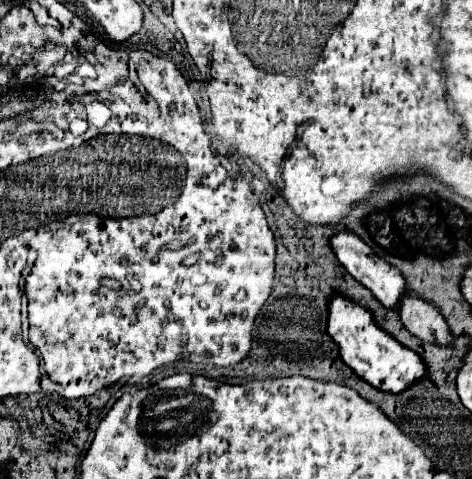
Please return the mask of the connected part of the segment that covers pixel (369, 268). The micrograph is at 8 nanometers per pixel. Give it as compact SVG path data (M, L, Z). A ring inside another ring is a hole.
M339 232L337 236L333 236L331 240L331 246L333 246L333 252L337 254L339 262L347 268L347 272L357 280L361 282L365 288L369 288L373 292L373 296L387 308L387 310L399 310L401 308L401 300L403 296L407 294L407 282L403 278L403 274L391 266L389 262L385 262L383 258L379 258L377 254L373 254L373 250L361 240L357 238L355 234L351 232Z

